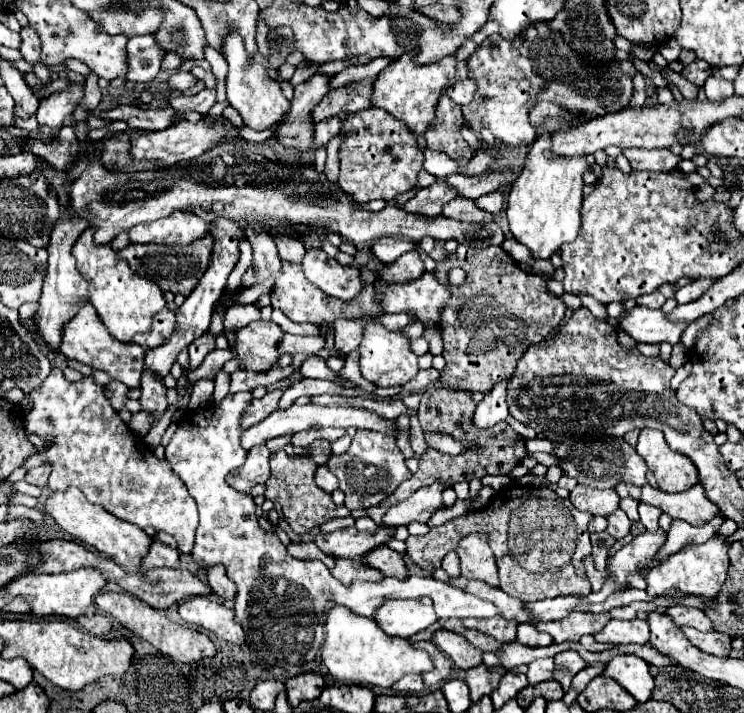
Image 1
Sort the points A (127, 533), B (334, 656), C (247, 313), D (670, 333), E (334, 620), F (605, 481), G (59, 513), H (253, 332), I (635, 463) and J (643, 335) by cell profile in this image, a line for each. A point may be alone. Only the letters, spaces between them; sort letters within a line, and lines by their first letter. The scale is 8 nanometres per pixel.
A G
B E
C
D J
F I
H

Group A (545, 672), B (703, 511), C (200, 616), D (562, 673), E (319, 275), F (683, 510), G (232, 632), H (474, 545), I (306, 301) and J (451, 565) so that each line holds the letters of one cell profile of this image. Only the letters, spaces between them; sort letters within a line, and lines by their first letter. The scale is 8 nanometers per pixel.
A
B F
C G
D
E
H
I
J

